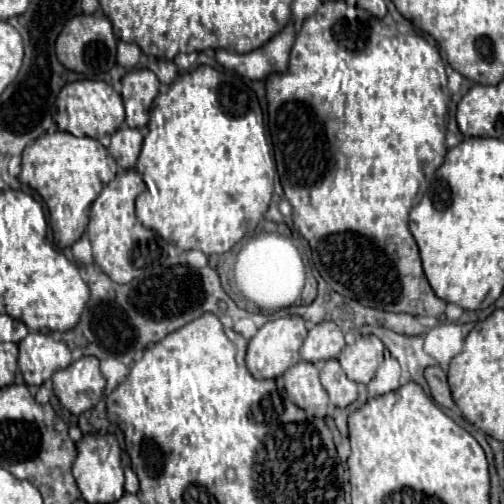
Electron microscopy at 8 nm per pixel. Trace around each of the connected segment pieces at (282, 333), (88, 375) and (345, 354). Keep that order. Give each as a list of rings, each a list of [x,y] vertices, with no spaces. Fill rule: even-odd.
[[[286,315],[274,321],[268,321],[264,327],[258,329],[258,333],[250,339],[248,351],[246,351],[246,367],[256,379],[276,379],[280,377],[288,367],[296,365],[300,361],[300,347],[306,339],[306,323],[298,315]]]
[[[82,357],[72,361],[70,367],[52,375],[52,383],[58,401],[74,415],[92,409],[102,399],[106,387],[106,379],[96,357]]]
[[[364,335],[354,345],[346,345],[336,361],[340,361],[348,379],[368,383],[384,361],[384,343],[380,343],[376,335]]]

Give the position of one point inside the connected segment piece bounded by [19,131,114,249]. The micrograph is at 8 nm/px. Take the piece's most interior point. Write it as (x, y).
(68, 172)

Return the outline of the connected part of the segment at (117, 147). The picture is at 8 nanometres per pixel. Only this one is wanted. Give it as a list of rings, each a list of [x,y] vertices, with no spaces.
[[[130,127],[118,129],[112,135],[112,143],[108,147],[109,154],[122,169],[134,169],[140,149],[142,149],[142,133]]]

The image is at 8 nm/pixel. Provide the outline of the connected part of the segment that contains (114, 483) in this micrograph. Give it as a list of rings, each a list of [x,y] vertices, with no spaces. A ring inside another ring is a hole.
[[[86,433],[76,443],[76,459],[72,463],[72,475],[82,497],[88,503],[114,503],[124,495],[124,471],[120,463],[120,445],[112,433],[90,435]]]

